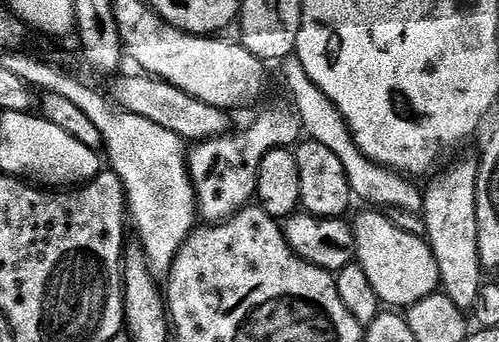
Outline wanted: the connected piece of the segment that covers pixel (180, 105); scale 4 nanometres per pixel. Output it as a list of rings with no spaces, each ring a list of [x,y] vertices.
[[[146,74],[137,75],[122,77],[116,86],[117,101],[125,111],[140,114],[141,117],[148,118],[149,121],[172,130],[186,142],[208,140],[224,135],[222,133],[222,116],[226,112],[225,109],[200,102],[199,99],[192,98],[186,91],[182,91],[166,81]]]

